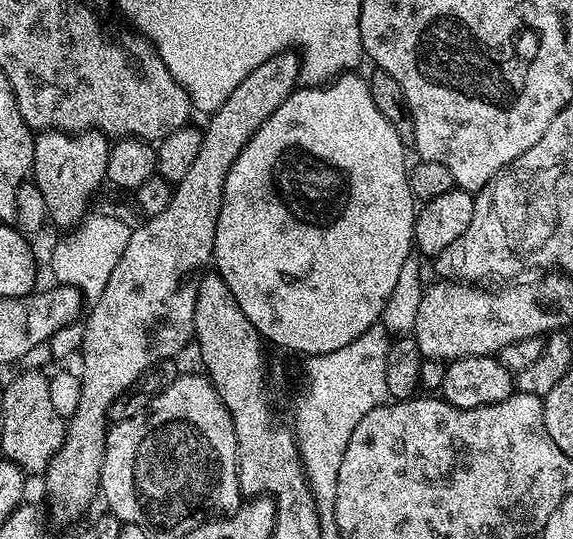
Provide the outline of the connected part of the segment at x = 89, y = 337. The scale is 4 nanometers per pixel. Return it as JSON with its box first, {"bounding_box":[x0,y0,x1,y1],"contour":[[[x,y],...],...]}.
{"bounding_box":[42,51,302,523],"contour":[[[283,51],[270,57],[268,61],[263,61],[247,75],[245,81],[240,81],[237,88],[224,99],[223,105],[217,107],[209,116],[210,121],[203,128],[204,135],[198,158],[186,176],[182,177],[182,181],[175,184],[166,209],[151,216],[144,227],[135,226],[131,230],[122,258],[108,278],[103,293],[93,302],[91,306],[93,309],[83,324],[78,409],[67,420],[63,445],[51,459],[42,476],[42,482],[49,494],[48,513],[51,520],[52,517],[58,523],[68,523],[76,518],[79,520],[94,497],[97,498],[108,428],[107,416],[113,401],[149,368],[175,358],[174,355],[193,340],[194,302],[197,301],[198,285],[195,272],[204,268],[207,263],[209,266],[212,259],[213,237],[218,214],[221,213],[226,173],[230,171],[230,165],[237,160],[238,154],[249,143],[250,137],[269,119],[271,113],[282,105],[286,97],[295,91],[299,84],[300,67],[302,68],[302,59],[297,52]]]}

